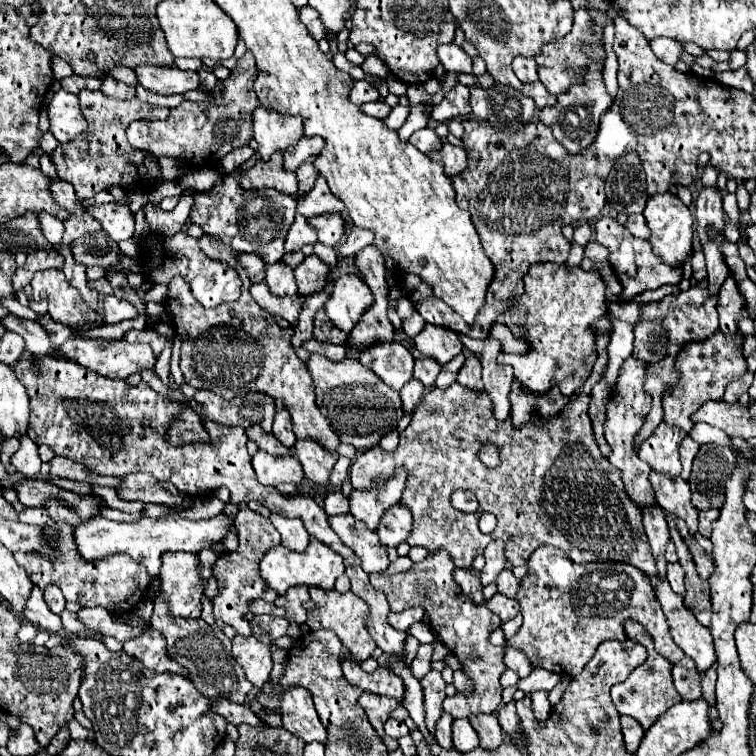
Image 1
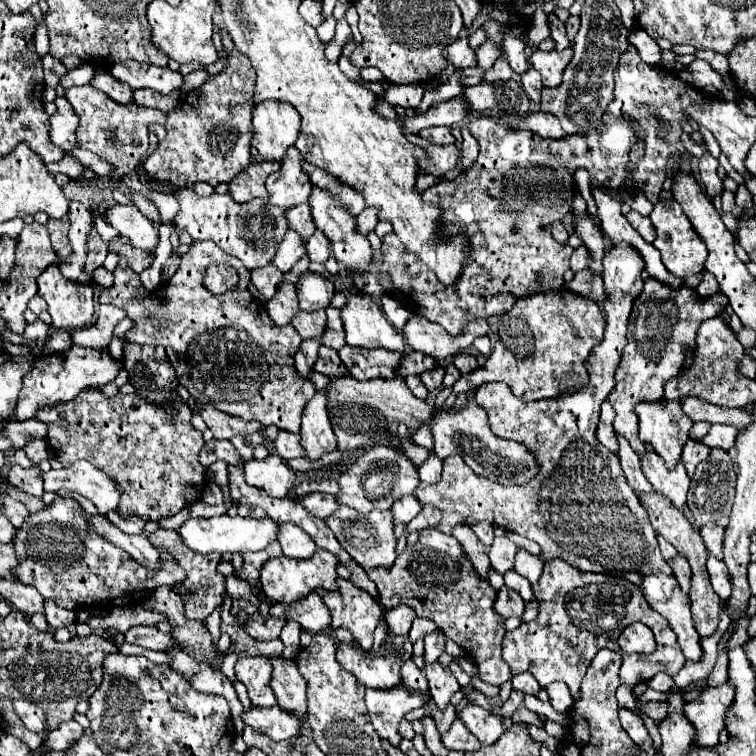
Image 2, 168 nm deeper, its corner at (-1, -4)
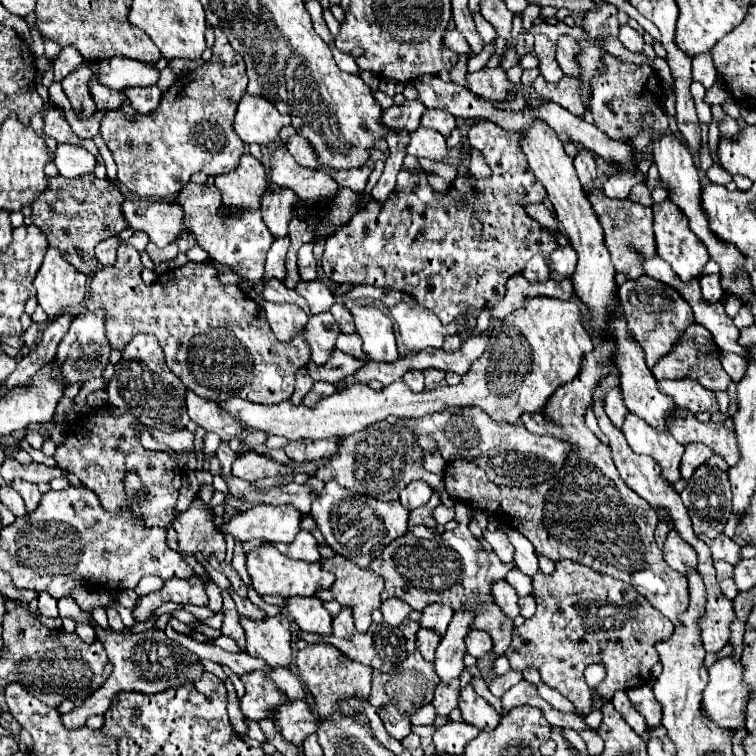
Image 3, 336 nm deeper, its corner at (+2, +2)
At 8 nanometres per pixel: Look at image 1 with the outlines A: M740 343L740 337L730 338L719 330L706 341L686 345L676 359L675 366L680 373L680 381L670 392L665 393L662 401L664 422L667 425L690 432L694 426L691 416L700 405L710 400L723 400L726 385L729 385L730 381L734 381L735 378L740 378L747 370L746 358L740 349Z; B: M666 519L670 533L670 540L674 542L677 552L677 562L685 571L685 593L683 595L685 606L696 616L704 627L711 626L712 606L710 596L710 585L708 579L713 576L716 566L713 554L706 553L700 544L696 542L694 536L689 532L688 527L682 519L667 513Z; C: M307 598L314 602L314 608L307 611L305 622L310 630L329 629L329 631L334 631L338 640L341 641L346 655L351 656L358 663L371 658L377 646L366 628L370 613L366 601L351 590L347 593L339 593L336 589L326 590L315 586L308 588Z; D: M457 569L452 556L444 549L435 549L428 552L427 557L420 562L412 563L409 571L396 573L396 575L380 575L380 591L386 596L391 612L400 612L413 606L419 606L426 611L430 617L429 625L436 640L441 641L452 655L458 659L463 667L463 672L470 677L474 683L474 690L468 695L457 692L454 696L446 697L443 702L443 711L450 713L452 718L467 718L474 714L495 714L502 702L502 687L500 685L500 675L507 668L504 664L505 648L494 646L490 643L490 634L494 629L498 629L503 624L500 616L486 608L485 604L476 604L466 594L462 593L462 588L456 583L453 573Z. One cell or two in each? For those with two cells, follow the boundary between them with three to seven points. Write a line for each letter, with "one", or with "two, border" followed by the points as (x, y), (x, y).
A: one
B: two, border (669, 528), (672, 526), (678, 529), (681, 538), (690, 552), (699, 576), (707, 580)
C: one
D: one

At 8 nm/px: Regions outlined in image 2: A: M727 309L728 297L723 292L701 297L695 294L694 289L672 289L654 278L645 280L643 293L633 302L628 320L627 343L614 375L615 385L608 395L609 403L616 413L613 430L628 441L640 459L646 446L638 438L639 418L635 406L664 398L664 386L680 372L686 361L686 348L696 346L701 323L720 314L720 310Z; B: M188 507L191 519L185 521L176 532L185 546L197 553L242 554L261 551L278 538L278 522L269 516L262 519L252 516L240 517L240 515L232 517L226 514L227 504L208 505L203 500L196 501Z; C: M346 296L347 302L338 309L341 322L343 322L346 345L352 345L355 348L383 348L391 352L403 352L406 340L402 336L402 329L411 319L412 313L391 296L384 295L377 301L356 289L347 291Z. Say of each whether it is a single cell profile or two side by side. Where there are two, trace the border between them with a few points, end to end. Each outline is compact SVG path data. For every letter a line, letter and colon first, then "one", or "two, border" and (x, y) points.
A: one
B: two, border (225, 514), (207, 517), (199, 515), (191, 518)
C: two, border (378, 300), (379, 307), (384, 316), (401, 332)

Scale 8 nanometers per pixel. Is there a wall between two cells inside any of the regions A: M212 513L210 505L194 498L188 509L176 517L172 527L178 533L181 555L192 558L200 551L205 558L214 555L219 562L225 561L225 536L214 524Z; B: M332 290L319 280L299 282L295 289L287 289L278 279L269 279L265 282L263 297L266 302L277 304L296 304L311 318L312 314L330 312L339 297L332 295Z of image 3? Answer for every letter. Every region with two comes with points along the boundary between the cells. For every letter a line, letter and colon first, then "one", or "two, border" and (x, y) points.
A: one
B: two, border (295, 289), (305, 301), (313, 313)

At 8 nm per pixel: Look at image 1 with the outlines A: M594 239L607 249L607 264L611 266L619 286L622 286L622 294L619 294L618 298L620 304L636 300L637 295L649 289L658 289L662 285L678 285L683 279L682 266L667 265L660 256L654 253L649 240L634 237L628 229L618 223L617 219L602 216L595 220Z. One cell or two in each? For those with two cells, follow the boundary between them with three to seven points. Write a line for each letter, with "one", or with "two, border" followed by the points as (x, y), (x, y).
A: one

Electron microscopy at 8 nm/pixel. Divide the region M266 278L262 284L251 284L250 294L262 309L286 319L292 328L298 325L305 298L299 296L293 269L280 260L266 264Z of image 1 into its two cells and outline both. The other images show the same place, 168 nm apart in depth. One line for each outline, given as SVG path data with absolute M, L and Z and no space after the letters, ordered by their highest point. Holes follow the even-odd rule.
M280 260L278 263L266 264L265 283L275 297L294 296L298 294L293 269Z
M251 284L250 294L254 301L261 305L262 309L271 314L278 314L283 319L286 319L292 328L298 325L299 316L305 298L296 294L294 296L275 297L270 293L268 284Z

